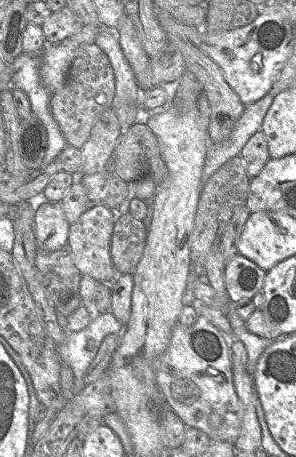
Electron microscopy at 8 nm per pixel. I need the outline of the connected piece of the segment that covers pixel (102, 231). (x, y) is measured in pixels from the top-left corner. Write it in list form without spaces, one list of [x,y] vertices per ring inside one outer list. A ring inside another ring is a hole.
[[[104,204],[86,210],[70,225],[68,242],[72,259],[81,275],[88,275],[101,283],[110,284],[117,273],[111,259],[111,239],[117,214]]]

